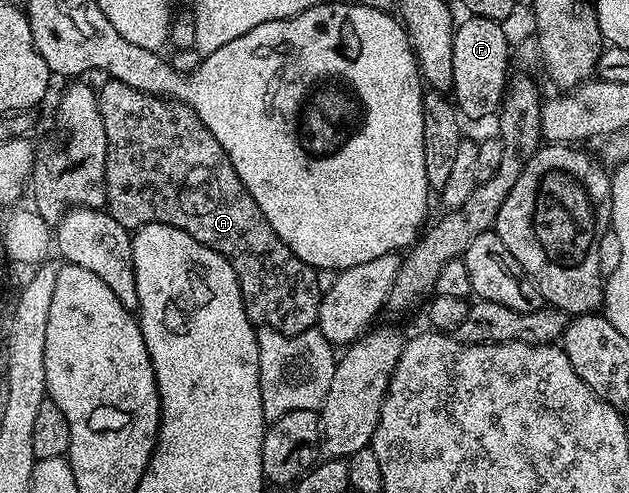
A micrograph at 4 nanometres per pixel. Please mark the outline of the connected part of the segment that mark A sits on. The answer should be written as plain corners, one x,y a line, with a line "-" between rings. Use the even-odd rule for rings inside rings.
105,80
105,83
99,86
97,103
103,116
103,128
107,132
107,164
105,165
107,196
105,197
105,206
111,217
119,220
119,224
123,224
123,228
130,232
138,230
140,226
146,226
147,224
171,224
175,228
187,232
187,236
195,236
195,240
199,240
199,244
207,244
207,248
219,252
219,256
223,256
229,261
235,276
239,280
243,308
253,322
254,327
266,326
267,328
275,328
284,334
298,334
304,330
314,329
317,325
319,304
322,296
316,279
316,269
309,266
307,262
299,260
295,256
295,252
291,252
291,248
287,248
285,239
277,235
275,228
271,228
271,224
267,224
267,216
263,216
259,204
255,204
251,192
247,192
243,180
239,180
239,172
235,172
227,152
223,152
223,144
219,144
219,140
215,140
215,136
211,136
207,124
203,124
203,120
199,120
197,113
186,102
158,98
156,94
141,92
133,88
131,84
125,84
116,80

